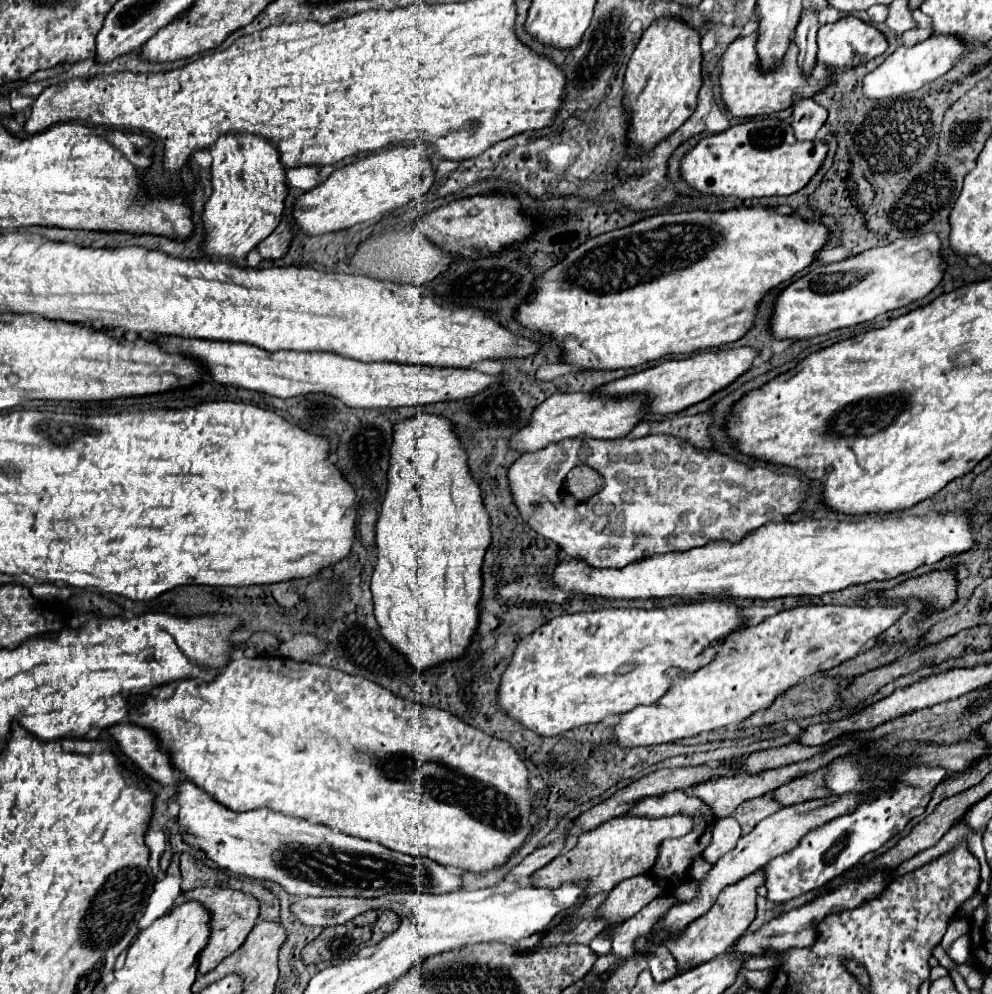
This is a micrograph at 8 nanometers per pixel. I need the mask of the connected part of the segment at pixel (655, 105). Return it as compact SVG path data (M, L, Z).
M662 16L650 24L626 70L624 104L632 112L628 128L630 154L654 148L664 136L680 128L696 110L698 90L702 88L702 48L700 34L678 16Z

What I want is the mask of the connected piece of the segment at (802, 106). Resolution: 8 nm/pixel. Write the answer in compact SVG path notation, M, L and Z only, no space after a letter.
M796 100L792 106L792 128L798 140L814 140L816 132L826 122L826 110L814 100Z

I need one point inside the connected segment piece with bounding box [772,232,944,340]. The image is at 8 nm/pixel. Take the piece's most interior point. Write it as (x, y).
(858, 289)

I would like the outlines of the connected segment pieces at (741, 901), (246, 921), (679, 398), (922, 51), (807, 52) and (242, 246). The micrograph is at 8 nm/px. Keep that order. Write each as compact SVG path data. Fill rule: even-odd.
M758 870L750 876L746 876L744 880L740 880L736 886L728 886L716 898L716 902L708 914L700 916L700 920L694 920L684 930L682 936L678 936L666 944L678 962L678 974L724 954L728 948L732 948L732 944L736 944L736 940L748 930L748 926L752 924L752 920L756 916L756 886L762 886L762 882L764 882L764 874Z
M196 888L196 890L190 890L190 892L183 892L176 899L172 908L182 904L186 900L192 900L196 898L198 902L202 902L204 906L208 906L208 910L212 912L212 922L210 922L210 928L212 932L210 935L207 946L202 950L202 956L200 956L200 974L208 974L212 971L226 956L230 956L232 952L236 952L246 936L250 934L250 930L254 928L256 924L256 918L258 918L258 900L252 898L250 894L244 894L240 890L232 890L232 888Z
M732 348L732 350L718 350L718 352L700 352L684 360L666 360L662 364L656 364L648 370L642 370L638 374L630 374L626 378L614 380L602 388L598 388L600 394L618 398L628 396L636 392L646 392L650 412L654 414L670 414L670 412L682 412L712 394L724 390L730 386L736 378L740 378L744 372L748 372L760 352L756 348Z
M930 36L928 40L916 44L916 46L900 46L894 54L890 54L874 72L870 72L864 78L864 94L868 98L888 98L888 96L900 96L906 92L914 92L920 86L940 78L946 74L956 60L960 60L966 54L966 42L960 40L960 36Z
M804 8L800 22L796 26L796 34L794 34L794 42L800 48L800 56L798 56L798 64L800 68L804 68L804 72L810 72L816 64L816 32L818 32L818 16L814 10Z
M222 134L212 146L212 186L214 192L204 206L206 256L246 258L280 222L288 196L286 168L280 162L278 142L256 134Z

